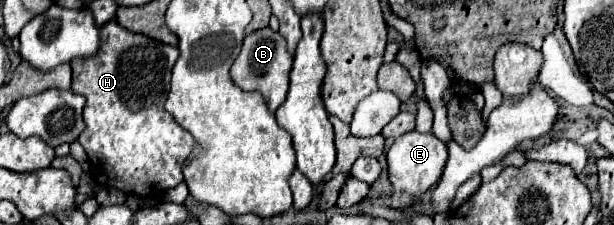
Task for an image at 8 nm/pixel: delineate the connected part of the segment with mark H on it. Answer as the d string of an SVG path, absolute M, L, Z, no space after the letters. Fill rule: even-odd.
M115 18L109 20L109 24L103 24L99 30L101 30L101 48L97 50L97 56L89 60L71 60L73 68L71 90L87 98L83 110L83 120L87 128L79 136L79 144L85 148L89 156L91 176L99 186L117 188L125 194L135 194L139 198L151 198L183 182L181 166L195 146L195 138L189 136L189 132L183 130L177 124L177 120L165 110L171 70L175 66L175 60L179 58L179 50L175 46L157 42L149 36L129 32L121 28L115 22Z

